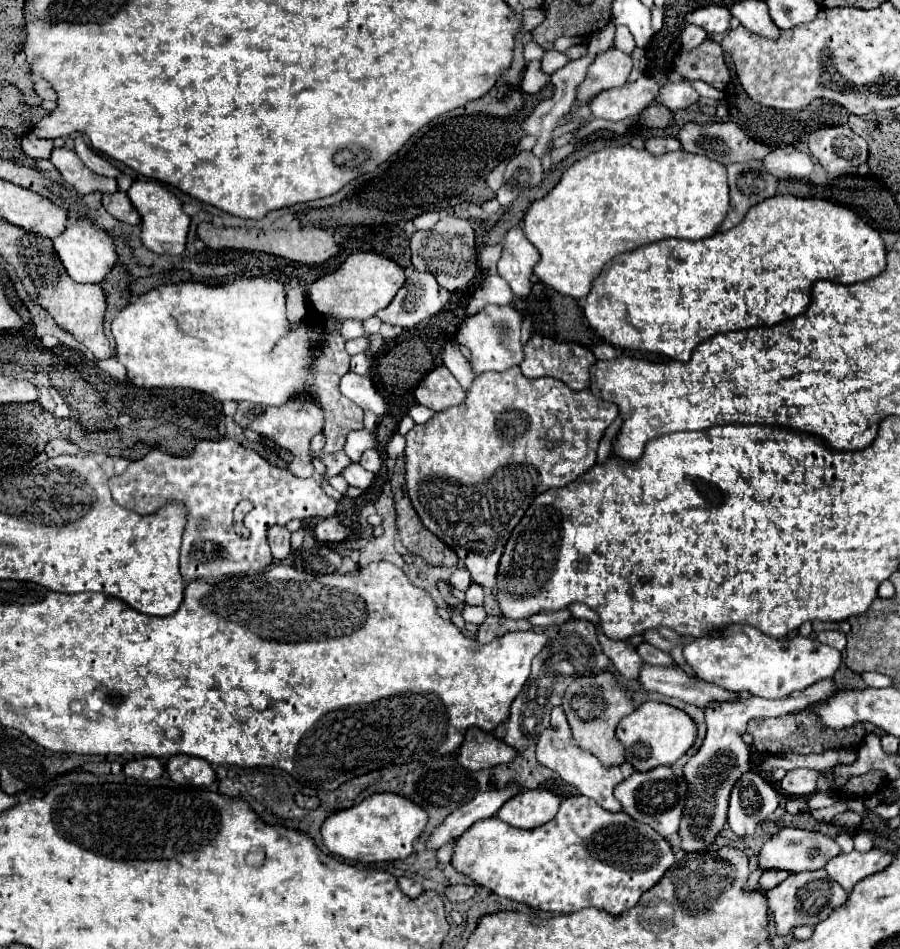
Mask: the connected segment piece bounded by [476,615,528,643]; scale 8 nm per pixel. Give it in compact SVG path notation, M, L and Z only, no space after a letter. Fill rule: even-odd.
M488 615L476 633L476 641L478 643L490 643L490 641L498 639L502 633L524 631L524 629L520 629L520 625L528 625L528 623L526 621L510 621L502 615Z

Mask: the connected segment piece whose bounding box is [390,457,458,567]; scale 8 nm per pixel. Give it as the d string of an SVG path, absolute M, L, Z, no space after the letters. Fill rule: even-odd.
M398 457L390 485L392 485L392 493L396 501L396 527L398 527L402 545L410 553L422 557L426 563L434 567L454 567L458 563L456 553L422 525L418 513L414 511L408 499L404 483L406 483L404 481L404 457Z

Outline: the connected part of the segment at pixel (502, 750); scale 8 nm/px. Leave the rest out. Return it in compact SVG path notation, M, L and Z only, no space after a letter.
M470 727L466 731L466 739L458 751L458 761L460 765L466 765L466 769L486 769L510 763L514 757L516 751L510 745L478 727Z

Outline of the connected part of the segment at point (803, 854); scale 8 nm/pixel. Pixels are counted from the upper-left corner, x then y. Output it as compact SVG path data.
M784 827L776 835L772 835L760 849L758 853L758 867L764 871L768 869L784 869L790 873L800 873L800 871L818 871L824 869L824 865L840 853L838 843L822 833L814 831L804 831L796 827Z

